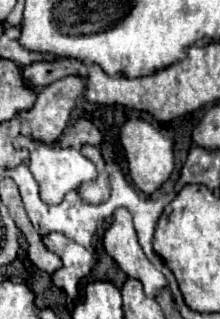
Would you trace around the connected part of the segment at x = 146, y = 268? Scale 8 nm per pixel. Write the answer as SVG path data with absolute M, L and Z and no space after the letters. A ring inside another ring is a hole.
M126 208L116 210L114 222L104 234L104 248L118 262L122 272L144 284L144 292L148 292L148 296L154 298L162 288L168 286L164 274L152 266L140 248L132 224L132 214Z

